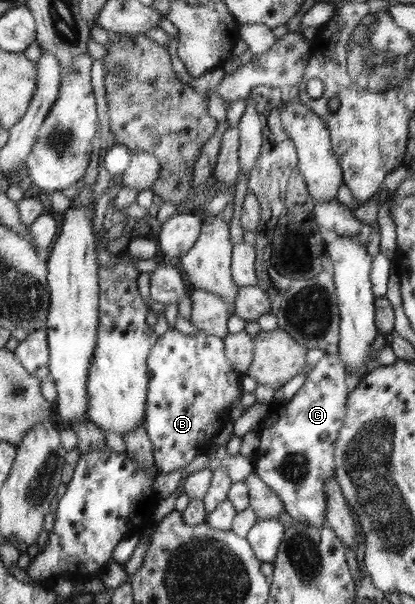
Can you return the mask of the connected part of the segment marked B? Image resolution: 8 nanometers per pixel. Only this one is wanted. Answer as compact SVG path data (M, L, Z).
M171 329L167 330L165 334L161 335L157 339L157 347L153 346L153 355L149 355L149 367L148 371L153 371L153 383L148 383L148 392L149 392L149 415L145 415L144 425L147 436L151 441L153 447L154 463L159 470L159 473L168 474L173 471L181 469L181 467L187 467L197 455L203 455L207 453L205 447L209 447L215 437L219 436L221 429L223 427L228 427L231 423L231 411L234 406L237 397L241 395L240 389L240 379L242 377L239 372L232 367L232 364L228 362L227 354L225 352L225 343L224 338L221 336L205 335L204 333L199 333L196 335L184 335L178 330Z

